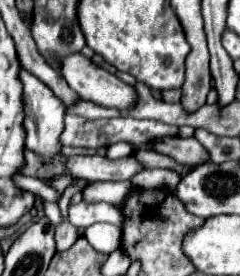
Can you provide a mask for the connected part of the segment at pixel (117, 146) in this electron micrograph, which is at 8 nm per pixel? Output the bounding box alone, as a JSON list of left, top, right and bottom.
[108,141,132,159]

